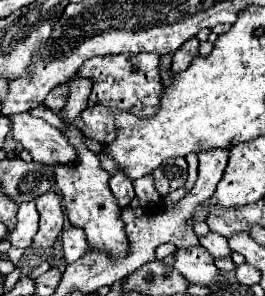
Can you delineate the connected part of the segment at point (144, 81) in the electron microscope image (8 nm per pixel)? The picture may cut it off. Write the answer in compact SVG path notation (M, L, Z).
M108 54L108 56L94 56L86 60L74 76L81 76L92 80L92 94L88 98L88 108L74 120L74 126L84 134L88 140L96 140L102 146L108 146L116 140L116 122L114 116L118 112L132 112L138 118L154 116L160 108L160 94L162 94L162 80L160 80L160 54Z

